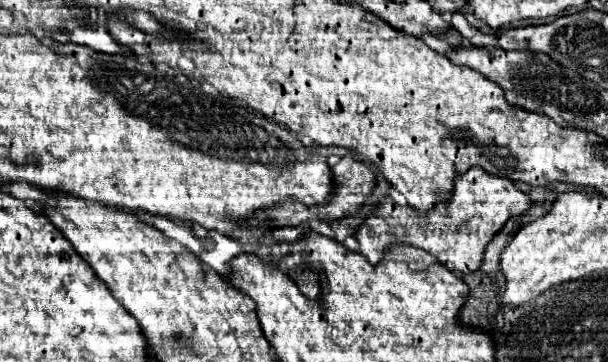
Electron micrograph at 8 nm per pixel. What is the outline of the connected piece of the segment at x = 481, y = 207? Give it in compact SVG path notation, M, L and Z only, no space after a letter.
M471 168L471 172L455 178L451 200L447 204L439 202L427 212L417 212L409 206L395 204L391 198L385 198L383 204L373 208L367 222L355 232L355 238L361 244L361 254L371 264L377 264L391 244L411 244L431 252L449 270L471 274L481 268L483 252L493 236L509 218L521 216L529 206L531 198L511 180L491 176L483 168Z

